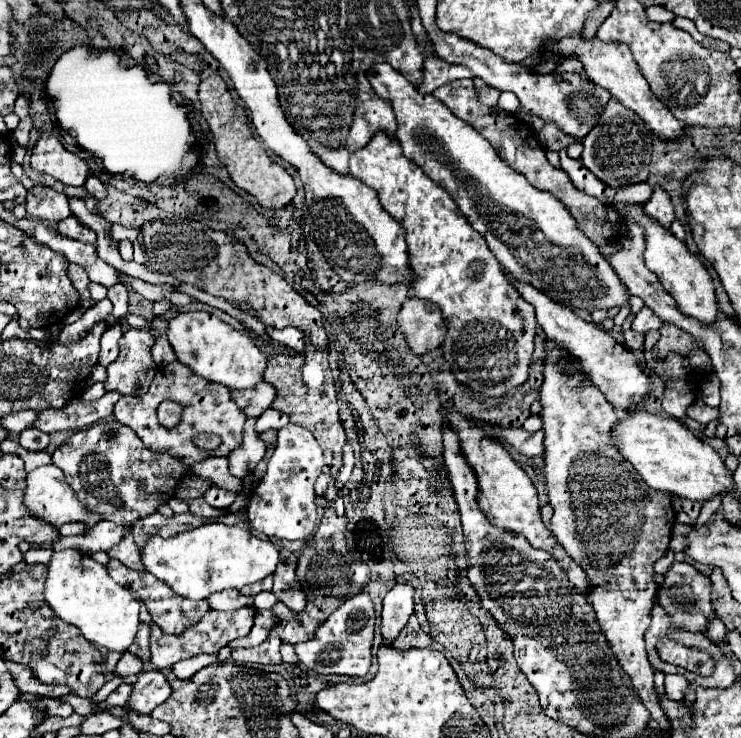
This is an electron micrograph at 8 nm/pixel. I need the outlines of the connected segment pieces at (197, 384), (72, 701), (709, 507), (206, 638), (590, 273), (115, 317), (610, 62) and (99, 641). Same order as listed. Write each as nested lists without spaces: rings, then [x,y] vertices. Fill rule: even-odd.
[[[174,360],[172,364],[156,372],[150,384],[150,390],[142,398],[120,396],[120,400],[114,406],[114,416],[120,424],[130,426],[140,436],[146,448],[154,448],[156,452],[168,452],[168,454],[180,456],[186,464],[192,464],[194,460],[202,460],[210,456],[228,456],[234,448],[242,444],[242,426],[246,422],[244,412],[230,398],[230,388],[224,388],[222,384],[212,384],[196,376],[188,366],[180,364],[178,360]],[[164,400],[174,400],[182,404],[182,418],[178,426],[170,430],[166,430],[156,418],[156,408]],[[198,434],[218,434],[222,438],[222,444],[212,452],[202,452],[194,444],[194,438]]]
[[[73,694],[59,697],[59,699],[68,702],[73,707],[74,712],[81,716],[93,714],[93,709],[96,706],[95,704],[92,704],[90,699],[80,698]]]
[[[716,494],[716,496],[712,496],[710,500],[706,500],[704,504],[702,504],[702,510],[700,510],[700,516],[696,518],[696,524],[694,526],[702,526],[714,512],[718,512],[720,510],[720,504],[722,504],[722,496],[720,494]]]
[[[240,608],[234,612],[210,610],[200,622],[196,622],[192,628],[188,628],[186,632],[182,632],[178,636],[164,634],[160,628],[156,628],[156,624],[152,624],[150,626],[150,664],[156,670],[164,670],[164,668],[172,668],[178,660],[184,660],[184,658],[192,658],[198,654],[216,654],[230,640],[248,636],[248,632],[254,624],[254,616],[256,616],[254,608]]]
[[[374,64],[368,70],[368,80],[374,92],[382,100],[388,100],[392,104],[398,122],[396,140],[400,142],[404,156],[418,164],[438,186],[442,186],[452,196],[452,200],[458,204],[460,212],[466,216],[470,226],[484,236],[492,254],[516,280],[532,284],[554,302],[580,314],[592,314],[596,308],[612,310],[628,302],[626,284],[614,272],[610,262],[600,254],[598,246],[578,228],[576,218],[566,208],[566,204],[562,204],[550,192],[540,192],[538,188],[528,184],[528,180],[522,174],[514,172],[500,160],[496,150],[470,124],[464,124],[460,118],[452,116],[452,112],[448,112],[448,108],[440,104],[440,100],[436,100],[432,94],[420,94],[390,64]]]
[[[122,282],[114,284],[112,288],[108,288],[108,298],[114,304],[112,314],[108,316],[108,324],[114,324],[128,312],[128,288]]]
[[[570,36],[570,38],[564,38],[562,42],[548,44],[548,50],[564,54],[564,56],[572,56],[572,54],[578,56],[580,62],[584,64],[586,76],[592,78],[592,82],[606,88],[626,108],[636,112],[656,136],[672,140],[672,142],[676,142],[678,136],[684,136],[684,124],[680,124],[680,120],[676,120],[674,114],[652,94],[652,90],[648,88],[648,82],[644,80],[644,74],[640,72],[640,66],[636,64],[628,46],[608,44],[608,42],[602,42],[602,40],[596,40],[596,38],[590,40],[590,42],[584,42],[582,36]]]
[[[78,550],[54,552],[52,560],[48,562],[48,580],[44,598],[58,618],[78,626],[84,638],[100,648],[126,652],[128,644],[132,644],[136,636],[140,624],[138,600],[124,586],[116,584],[108,576],[106,566],[94,562],[90,554],[82,554]]]

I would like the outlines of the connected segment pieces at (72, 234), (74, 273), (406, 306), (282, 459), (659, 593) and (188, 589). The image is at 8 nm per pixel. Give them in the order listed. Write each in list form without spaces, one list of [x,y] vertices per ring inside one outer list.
[[[70,216],[68,220],[62,220],[62,222],[58,224],[58,232],[60,232],[62,236],[72,238],[72,240],[96,244],[96,232],[92,232],[92,230],[86,228],[86,226],[82,226],[74,216]]]
[[[70,264],[70,266],[68,266],[68,278],[72,280],[72,284],[74,284],[74,288],[78,290],[80,298],[82,298],[82,300],[90,300],[90,294],[88,294],[88,282],[90,282],[90,280],[88,280],[84,268],[80,268],[80,266],[76,266],[76,264]]]
[[[412,296],[406,298],[406,302],[402,304],[398,324],[408,340],[408,346],[418,356],[438,348],[448,332],[448,324],[440,308]]]
[[[296,424],[280,428],[276,450],[268,460],[268,470],[264,478],[254,486],[250,502],[246,506],[246,514],[254,530],[264,536],[268,534],[268,538],[274,536],[306,540],[308,536],[312,536],[318,522],[314,484],[322,474],[322,466],[324,466],[322,448],[318,446],[312,432]]]
[[[672,562],[668,572],[662,576],[662,584],[656,590],[656,602],[664,608],[666,616],[672,618],[672,626],[688,630],[692,634],[704,634],[708,622],[714,618],[714,608],[710,606],[710,578],[700,574],[688,562]]]
[[[202,524],[172,538],[152,536],[140,552],[150,574],[158,574],[174,592],[192,600],[208,598],[226,588],[240,590],[246,584],[264,580],[278,564],[278,548],[268,538],[254,538],[240,526],[222,524]]]

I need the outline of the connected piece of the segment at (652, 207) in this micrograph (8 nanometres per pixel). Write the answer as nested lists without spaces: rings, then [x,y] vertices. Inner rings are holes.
[[[654,186],[650,200],[644,204],[644,212],[648,212],[648,216],[664,224],[664,228],[670,228],[674,220],[674,208],[670,202],[670,194],[662,186]]]

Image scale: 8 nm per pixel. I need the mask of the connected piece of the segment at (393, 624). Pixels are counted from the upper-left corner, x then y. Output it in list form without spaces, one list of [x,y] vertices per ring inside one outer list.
[[[394,584],[394,588],[386,594],[382,606],[382,636],[386,642],[398,636],[398,632],[408,622],[410,614],[414,612],[414,588],[410,584]]]

